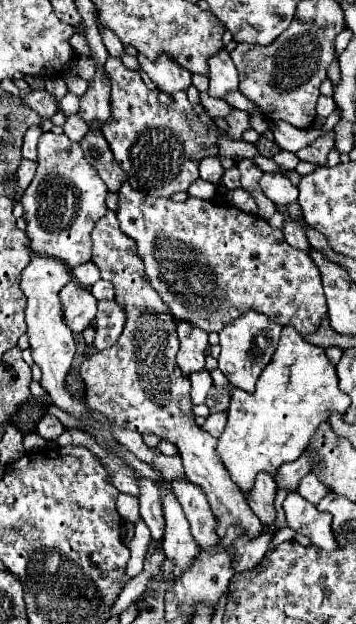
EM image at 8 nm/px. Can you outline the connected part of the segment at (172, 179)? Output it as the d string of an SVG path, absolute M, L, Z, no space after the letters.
M108 58L106 72L112 78L112 120L108 122L108 126L104 126L102 134L108 140L116 162L128 174L130 186L144 194L164 198L172 198L176 192L188 192L188 186L200 178L200 160L218 154L216 144L220 130L214 124L214 120L206 114L202 104L192 104L184 92L176 92L174 96L170 96L160 90L148 90L140 74L124 68L124 64L118 58Z

